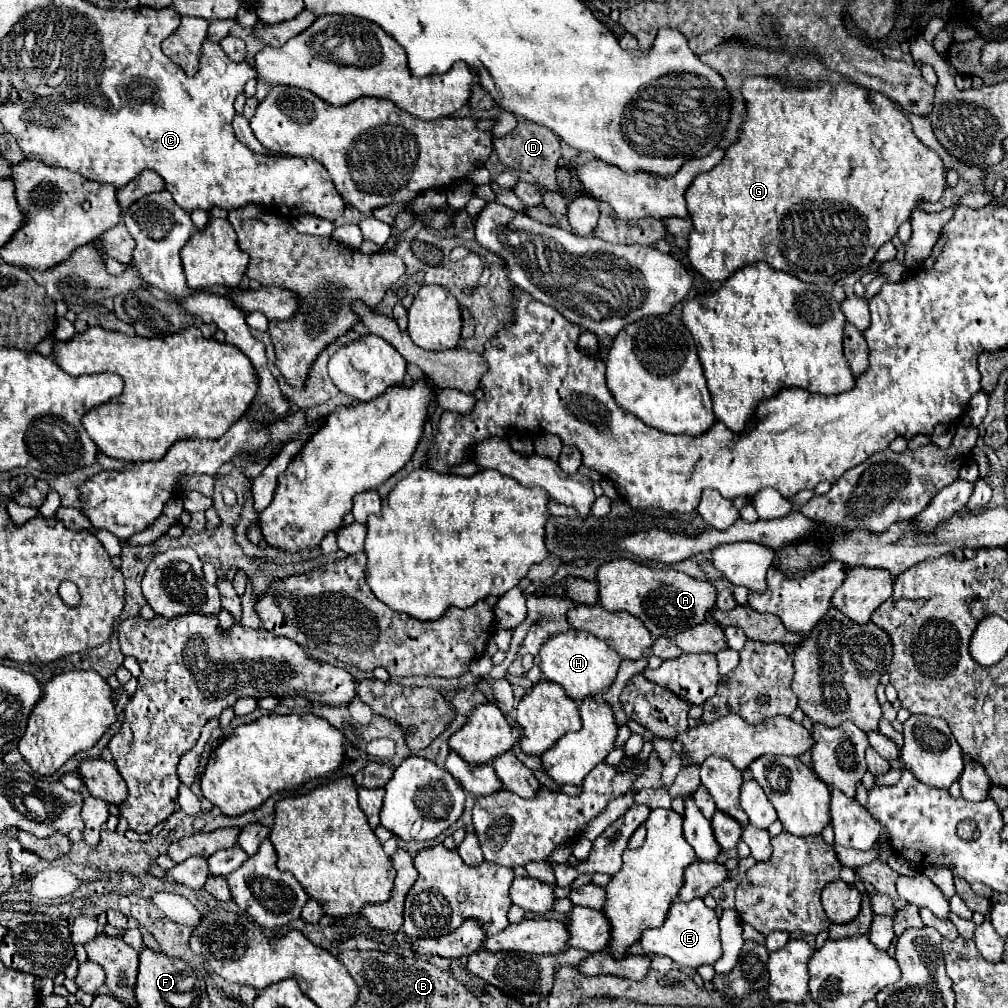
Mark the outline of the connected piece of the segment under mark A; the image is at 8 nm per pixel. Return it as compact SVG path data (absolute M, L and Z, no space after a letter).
M628 558L606 562L596 572L598 604L606 610L624 610L640 618L652 636L674 638L684 628L702 624L706 612L716 604L716 588L706 580L696 580L676 570L656 570L644 564L636 564Z

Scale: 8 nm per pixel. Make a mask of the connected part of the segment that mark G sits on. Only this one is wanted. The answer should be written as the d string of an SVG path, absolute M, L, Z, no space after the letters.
M748 76L742 82L742 98L746 102L746 112L744 112L744 122L740 126L736 142L732 142L726 148L726 154L718 166L714 166L708 172L698 174L686 190L688 212L694 222L694 232L688 236L688 244L690 244L688 258L692 266L706 280L724 282L738 268L762 260L762 262L768 262L772 268L788 272L804 282L818 284L818 286L834 286L840 278L846 278L858 272L860 268L866 268L872 262L876 250L884 242L896 236L900 224L904 224L910 218L920 198L928 202L938 202L946 190L946 168L944 168L942 158L916 138L908 116L900 112L900 108L892 100L888 100L884 94L860 88L856 84L830 84L830 82L808 84L804 82L798 86L788 86L780 78Z

